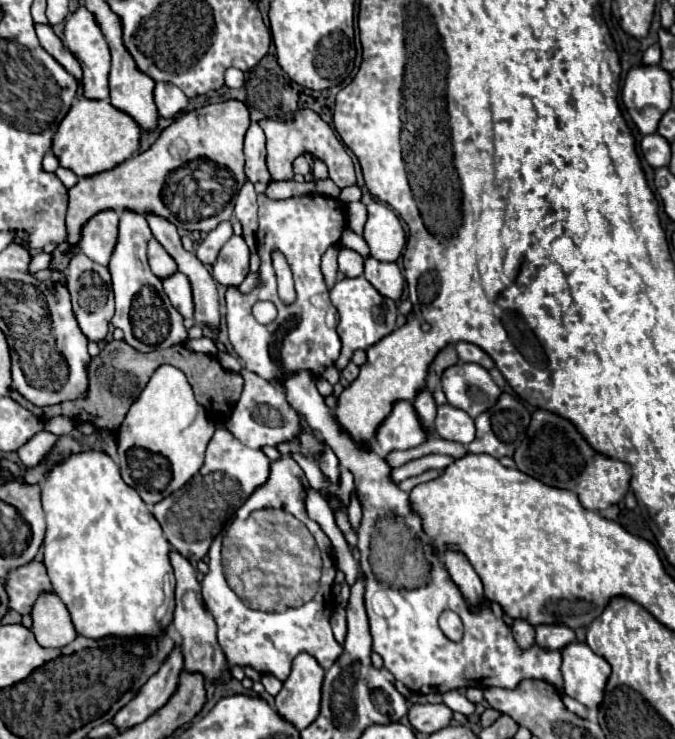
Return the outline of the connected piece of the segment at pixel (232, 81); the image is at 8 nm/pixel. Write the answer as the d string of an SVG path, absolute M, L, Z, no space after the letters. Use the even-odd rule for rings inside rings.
M227 68L225 70L225 86L227 88L241 88L245 82L243 78L243 72L237 70L237 68Z

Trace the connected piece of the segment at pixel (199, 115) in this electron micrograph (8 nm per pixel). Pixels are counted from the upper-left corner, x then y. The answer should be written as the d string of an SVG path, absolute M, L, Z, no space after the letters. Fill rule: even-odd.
M225 100L219 104L207 104L203 108L183 112L179 118L175 118L161 134L159 138L141 154L135 154L133 158L121 162L119 166L81 178L71 190L69 190L69 210L67 210L67 244L75 246L81 240L81 228L87 224L89 218L103 210L115 210L115 212L139 212L139 214L155 214L177 228L183 230L201 230L211 232L219 222L231 220L233 216L233 200L235 194L241 190L241 186L247 182L245 176L245 156L243 156L243 140L245 132L251 126L249 108L241 100Z

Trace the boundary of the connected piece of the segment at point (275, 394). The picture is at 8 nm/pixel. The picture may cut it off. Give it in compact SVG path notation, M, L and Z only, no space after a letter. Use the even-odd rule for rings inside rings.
M243 370L241 372L245 386L241 392L241 398L229 418L229 422L225 422L225 428L245 446L249 448L263 448L263 446L277 446L281 442L291 442L293 438L301 436L301 418L299 414L291 408L291 404L287 402L285 394L281 390L277 390L273 384L265 382L263 378L259 378L257 374Z

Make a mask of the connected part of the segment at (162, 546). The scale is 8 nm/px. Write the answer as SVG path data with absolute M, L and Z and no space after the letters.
M103 452L73 454L73 456L69 456L69 460L57 464L47 474L47 478L41 482L41 486L43 486L43 494L41 494L43 512L45 512L45 518L47 518L47 534L45 534L45 542L43 542L43 546L45 546L45 566L47 566L47 574L51 578L51 584L53 584L53 592L67 606L77 634L85 636L85 638L93 638L93 640L101 640L101 638L107 638L107 636L113 636L113 638L143 638L143 636L145 638L157 638L157 636L161 636L163 630L165 630L165 610L167 610L167 620L171 616L171 622L173 622L173 610L175 610L175 576L173 576L173 566L171 566L171 560L169 560L171 544L165 538L165 534L163 534L159 522L155 520L155 516L147 510L141 496L131 486L127 486L123 482L117 464Z

